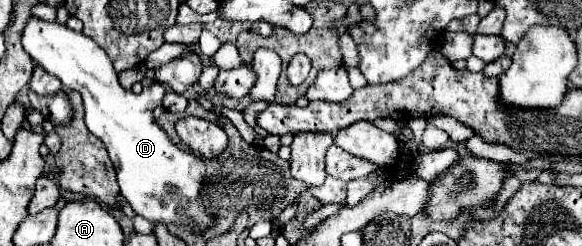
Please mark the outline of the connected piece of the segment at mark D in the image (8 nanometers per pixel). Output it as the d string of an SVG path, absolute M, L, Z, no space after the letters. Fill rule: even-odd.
M32 16L24 28L24 46L38 66L60 78L66 88L82 94L86 126L104 142L116 170L120 194L128 200L136 214L164 224L196 222L200 230L214 224L212 214L204 210L198 198L206 172L204 160L174 146L166 132L154 122L152 110L162 106L162 98L166 96L166 86L162 82L144 88L142 94L122 88L108 54L82 32L74 32L56 20L46 22ZM148 192L156 192L158 198Z

